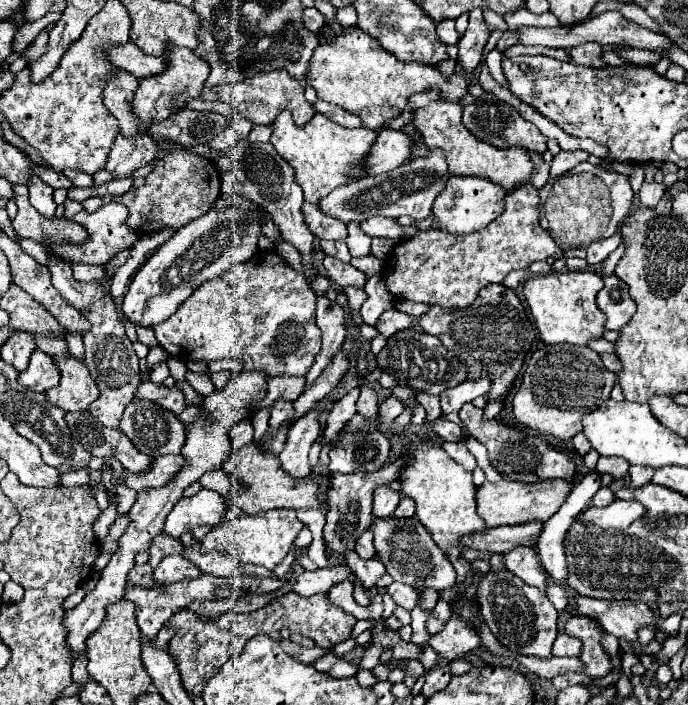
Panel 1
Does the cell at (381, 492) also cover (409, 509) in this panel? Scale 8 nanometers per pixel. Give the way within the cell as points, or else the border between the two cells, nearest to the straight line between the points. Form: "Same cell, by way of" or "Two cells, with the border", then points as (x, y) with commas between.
Two cells, with the border (393, 516), (396, 507), (398, 507), (398, 505), (400, 504), (402, 495)

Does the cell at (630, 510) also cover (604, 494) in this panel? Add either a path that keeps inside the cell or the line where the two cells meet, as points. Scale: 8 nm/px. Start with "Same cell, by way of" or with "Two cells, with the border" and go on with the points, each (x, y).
Two cells, with the border (585, 509), (589, 509), (593, 506), (608, 506), (610, 505), (610, 503), (613, 503), (615, 501), (615, 498)

